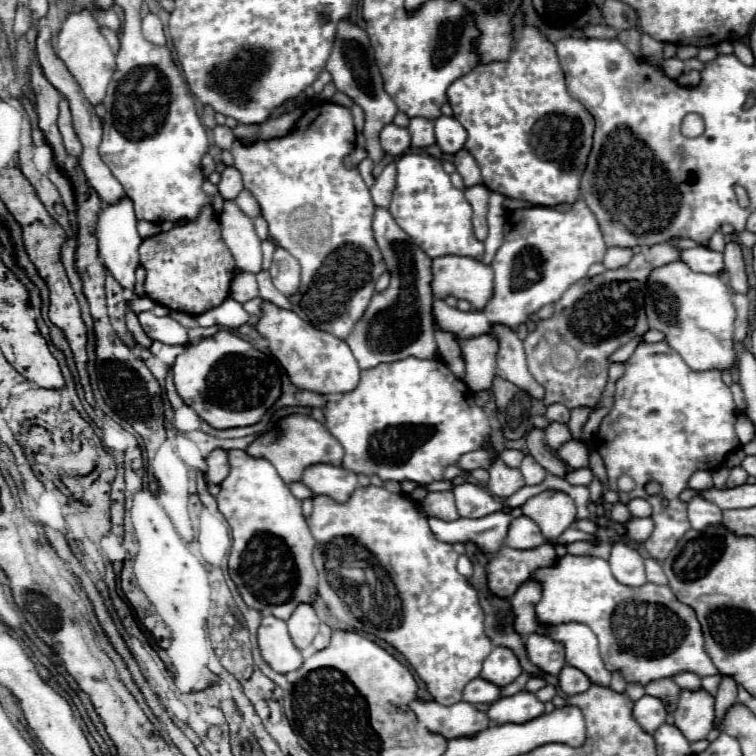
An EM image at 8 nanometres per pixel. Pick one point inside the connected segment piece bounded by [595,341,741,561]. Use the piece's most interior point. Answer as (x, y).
(667, 422)

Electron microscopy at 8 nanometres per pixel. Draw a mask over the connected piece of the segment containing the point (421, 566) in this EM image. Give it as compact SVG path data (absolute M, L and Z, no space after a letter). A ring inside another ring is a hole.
M373 485L357 487L345 505L335 503L331 497L315 495L309 529L317 541L313 561L319 571L319 597L329 607L331 615L395 647L415 669L437 703L459 703L463 687L479 675L485 657L495 645L485 635L477 591L455 569L459 555L451 545L437 541L433 533L429 533L427 517L419 515L417 503L403 493L389 493ZM341 563L351 563L351 567L355 567L351 575L345 573L345 577L341 577Z

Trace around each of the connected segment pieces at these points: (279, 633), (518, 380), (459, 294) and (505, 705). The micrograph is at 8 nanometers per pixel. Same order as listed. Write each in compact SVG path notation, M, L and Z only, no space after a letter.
M263 617L259 631L257 631L257 643L261 657L267 661L267 665L275 673L289 673L301 667L303 655L293 645L287 623L277 617Z
M497 325L495 329L499 337L499 353L497 353L497 373L507 381L513 381L521 389L525 389L533 399L543 399L545 389L531 377L525 361L523 341L511 329Z
M437 257L431 263L435 299L467 299L475 309L483 309L493 295L493 269L469 257Z
M521 691L511 697L497 699L491 703L487 715L491 723L505 725L505 723L527 723L543 713L543 703L527 691Z

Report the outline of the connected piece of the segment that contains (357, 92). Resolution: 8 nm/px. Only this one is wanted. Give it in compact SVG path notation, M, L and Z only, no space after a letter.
M341 21L341 25L337 29L339 31L337 31L337 39L335 39L333 51L329 55L329 61L327 61L327 71L331 73L337 91L351 97L353 103L357 103L363 109L363 113L365 113L363 135L367 139L365 149L367 149L367 155L373 159L373 163L379 163L383 159L383 149L379 145L379 133L385 125L389 125L393 121L393 117L397 113L397 105L383 89L383 79L377 69L375 55L373 55L367 33L349 21Z

